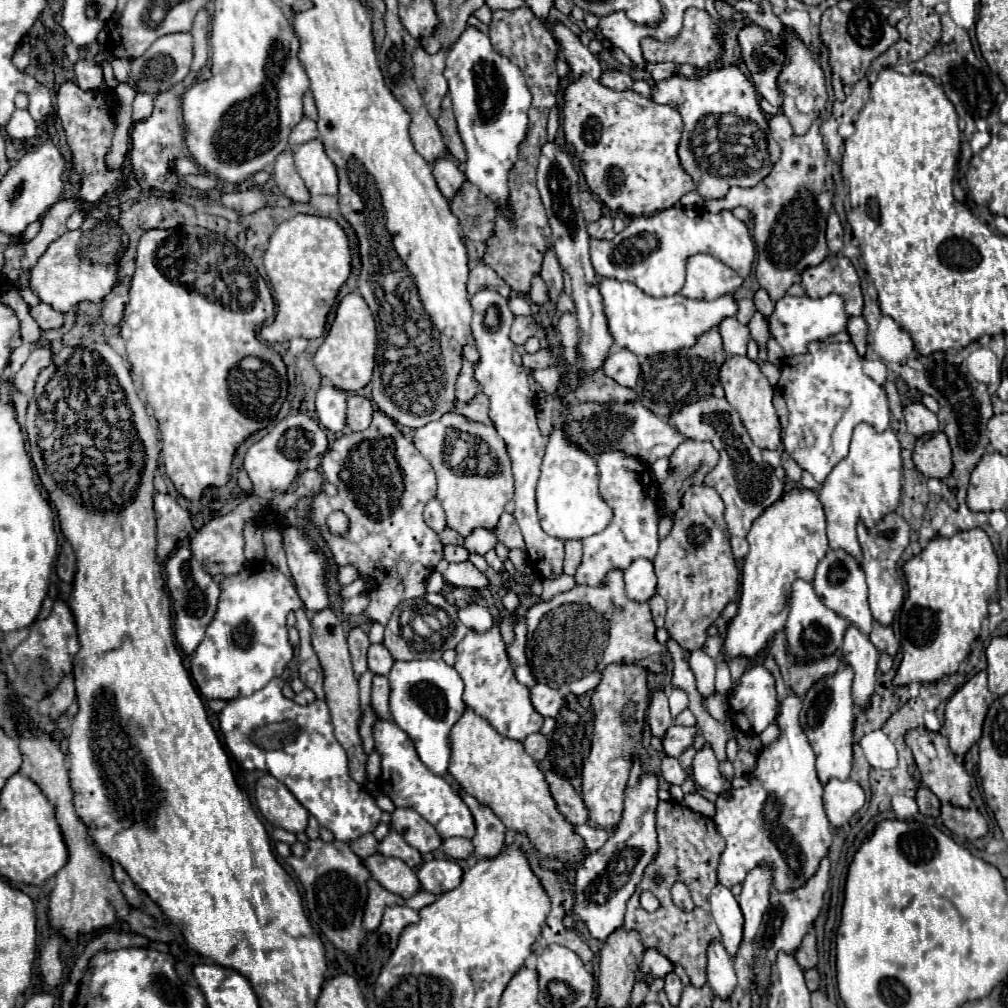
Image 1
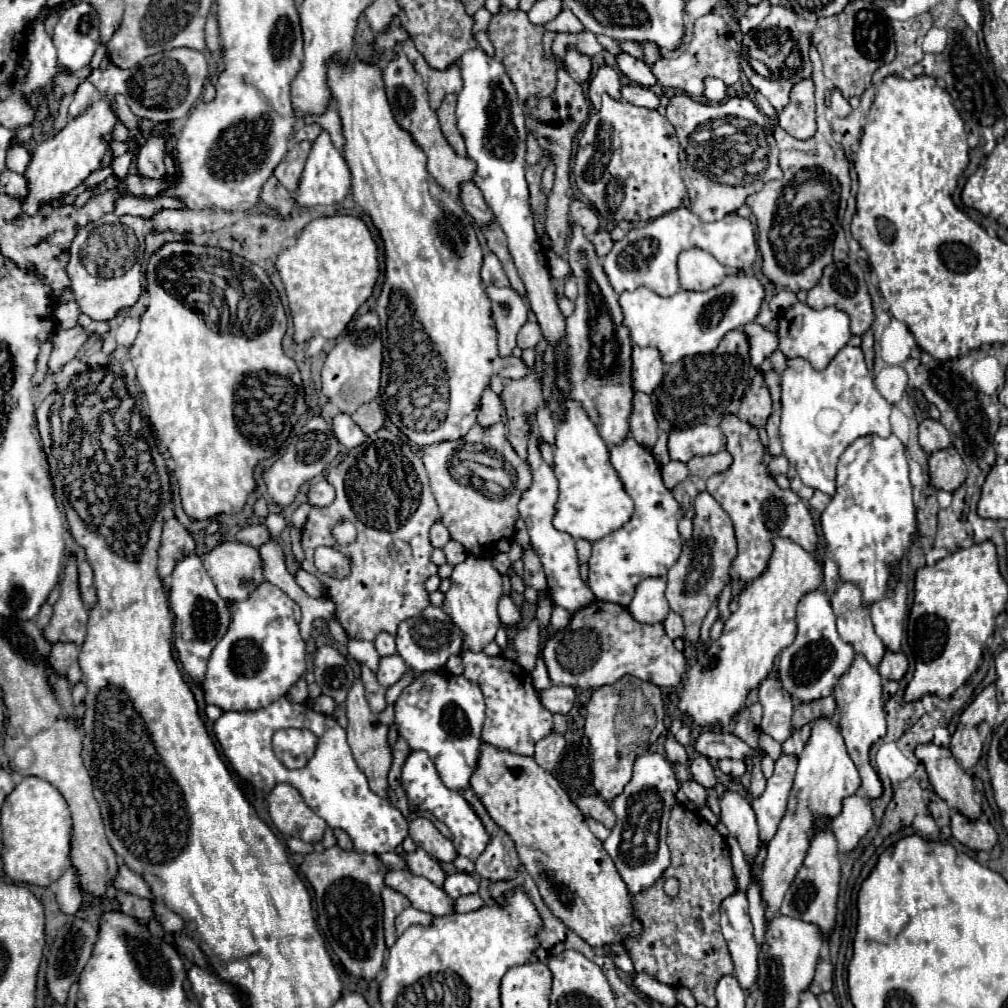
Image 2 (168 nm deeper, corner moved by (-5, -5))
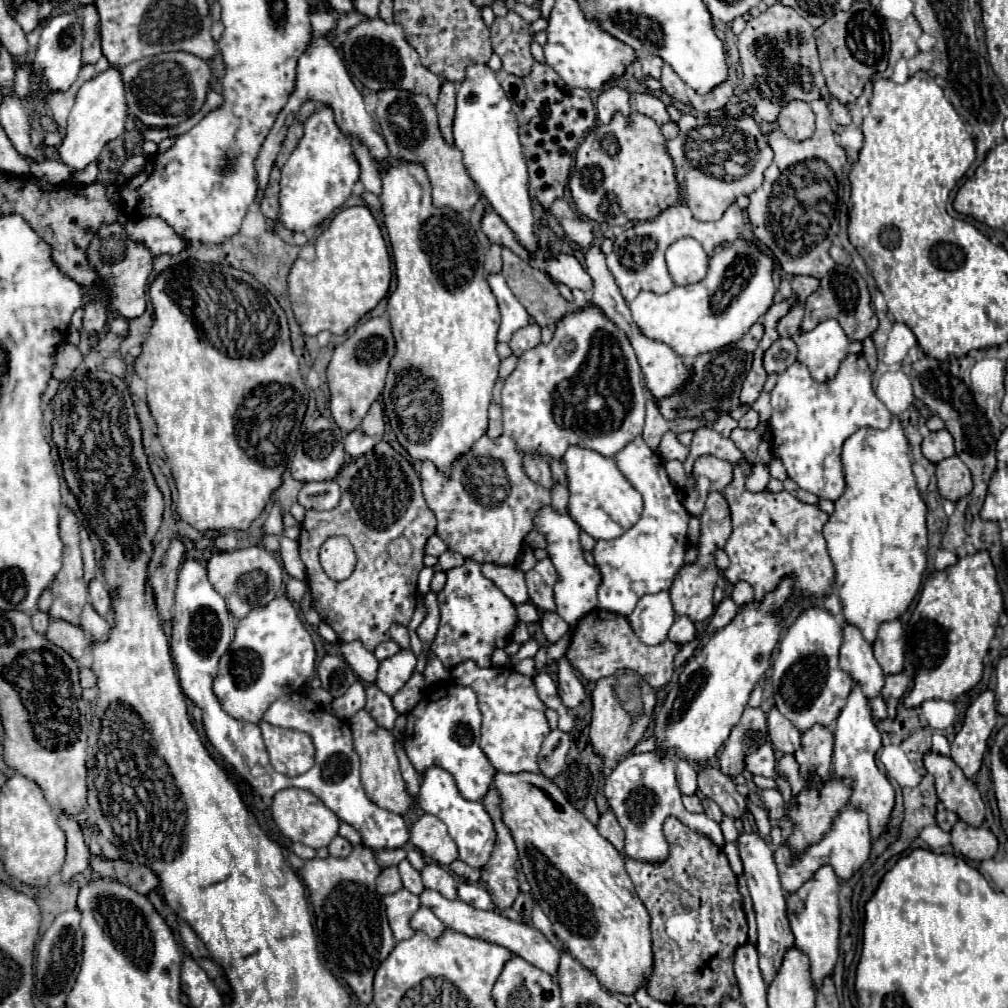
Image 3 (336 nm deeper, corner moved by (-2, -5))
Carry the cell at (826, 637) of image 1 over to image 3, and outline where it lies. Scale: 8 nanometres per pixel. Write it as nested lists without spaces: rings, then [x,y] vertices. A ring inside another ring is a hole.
[[[807,607],[797,621],[787,629],[772,661],[771,683],[775,689],[775,707],[799,731],[815,723],[831,725],[853,687],[853,679],[839,669],[841,647],[841,617],[831,615],[821,607]]]

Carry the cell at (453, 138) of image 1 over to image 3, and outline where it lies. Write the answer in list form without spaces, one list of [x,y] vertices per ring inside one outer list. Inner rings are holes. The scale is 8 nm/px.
[[[445,83],[441,87],[439,93],[439,101],[437,101],[437,115],[439,115],[439,127],[443,133],[443,139],[453,145],[453,133],[451,133],[451,125],[453,125],[453,113],[455,113],[455,85],[453,83]]]

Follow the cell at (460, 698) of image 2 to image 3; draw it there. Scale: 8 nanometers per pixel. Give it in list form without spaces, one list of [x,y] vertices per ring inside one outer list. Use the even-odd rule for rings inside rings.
[[[449,683],[447,695],[437,697],[433,691],[433,699],[425,695],[407,713],[403,745],[405,745],[407,757],[411,759],[413,767],[419,773],[423,773],[431,765],[437,765],[455,777],[459,793],[465,799],[481,801],[483,795],[489,791],[495,771],[489,759],[481,753],[479,729],[481,729],[481,711],[479,711],[475,691],[459,683]]]

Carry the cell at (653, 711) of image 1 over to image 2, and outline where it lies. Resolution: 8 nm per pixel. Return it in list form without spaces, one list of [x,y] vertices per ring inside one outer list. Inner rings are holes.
[[[672,735],[666,737],[666,741],[664,741],[664,749],[666,749],[666,757],[668,757],[674,765],[678,765],[678,763],[686,763],[686,761],[688,761],[686,749],[684,749],[680,743],[676,743],[676,739],[674,739]]]

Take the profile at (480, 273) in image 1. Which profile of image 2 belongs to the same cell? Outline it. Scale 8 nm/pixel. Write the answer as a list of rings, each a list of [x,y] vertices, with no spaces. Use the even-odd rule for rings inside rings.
[[[488,253],[484,257],[484,265],[482,265],[482,281],[484,285],[498,285],[498,287],[508,287],[508,277],[502,269],[502,263],[498,261],[498,257],[494,253]]]

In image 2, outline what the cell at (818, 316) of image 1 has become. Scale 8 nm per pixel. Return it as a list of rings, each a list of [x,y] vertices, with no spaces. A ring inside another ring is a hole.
[[[796,303],[794,307],[786,309],[778,319],[778,339],[780,339],[780,351],[792,359],[802,357],[808,363],[812,363],[812,369],[824,371],[826,365],[832,361],[832,357],[848,345],[852,333],[848,329],[848,315],[836,307],[826,307],[822,311],[816,311],[808,307],[806,303]]]

